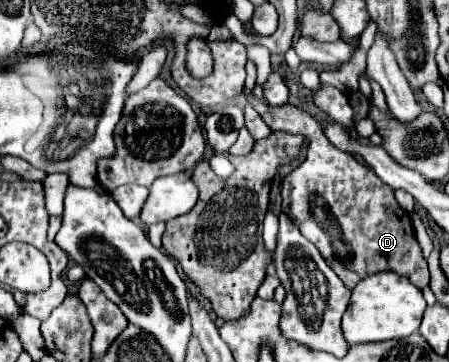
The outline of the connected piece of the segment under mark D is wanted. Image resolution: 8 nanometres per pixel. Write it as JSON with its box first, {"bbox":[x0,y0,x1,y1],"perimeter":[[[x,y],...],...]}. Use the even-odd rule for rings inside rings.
{"bbox":[245,60,429,290],"perimeter":[[[250,60],[246,73],[245,96],[267,126],[271,130],[303,134],[307,140],[307,158],[283,178],[283,212],[293,218],[303,236],[319,248],[321,256],[335,268],[345,286],[355,288],[359,280],[381,270],[393,270],[407,276],[419,290],[429,286],[427,260],[415,238],[411,216],[397,204],[393,188],[387,188],[387,184],[357,158],[331,146],[317,120],[303,108],[293,104],[281,108],[269,106],[265,100],[253,100],[251,92],[255,88],[257,71]]]}

